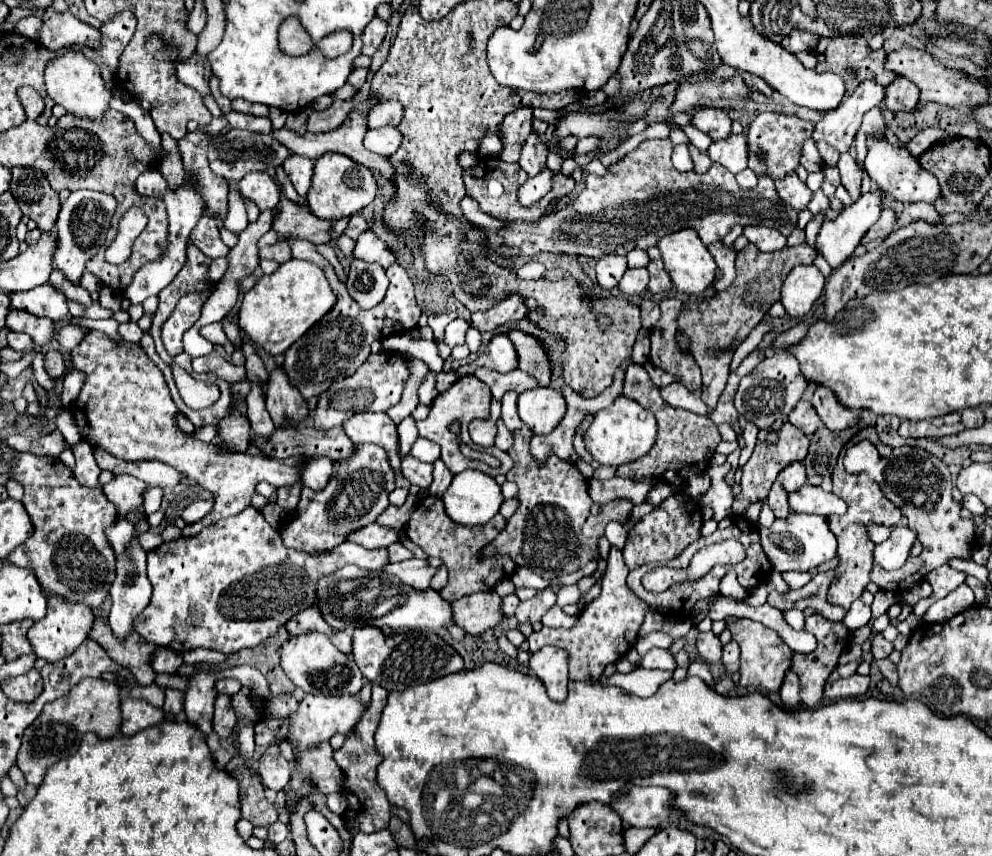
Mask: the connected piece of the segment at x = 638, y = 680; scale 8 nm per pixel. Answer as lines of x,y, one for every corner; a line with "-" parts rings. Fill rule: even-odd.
638,667
632,673
626,673
626,675
624,673
614,673
612,677
602,676
599,682
603,686
622,687
626,693
632,693
632,695
638,695
638,697
650,697
668,679
672,679
672,673
650,671
650,669

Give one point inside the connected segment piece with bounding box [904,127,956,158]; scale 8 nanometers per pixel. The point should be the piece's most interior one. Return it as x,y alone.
925,138

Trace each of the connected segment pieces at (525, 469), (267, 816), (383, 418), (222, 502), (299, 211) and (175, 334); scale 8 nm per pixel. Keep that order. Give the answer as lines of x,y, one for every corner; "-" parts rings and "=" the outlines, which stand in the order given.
524,425
514,431
514,445
508,455
514,467
506,473
508,481
518,485
518,511
508,519
506,529
482,549
482,555
508,555
518,567
528,567
542,579
560,579
562,575
576,573
584,569
590,561
598,559
598,537
604,537
604,529
610,521
622,525
628,523
632,503
624,499
614,499
606,503
600,515
590,513
592,499
588,495
588,485
578,467
556,455
550,455
544,467
538,467
529,451
532,431
=
240,767
226,769
230,775
234,775
240,783
240,811
242,817
248,819
254,827
270,827
276,819
276,807
264,797
264,785
256,775
242,773
=
358,413
350,419
346,419
346,425
342,427
346,435
354,443
376,443
380,445
390,460
390,465
395,471
395,485
409,489
411,483
402,475
400,451
398,451
398,431
394,421
386,413
=
90,331
72,351
72,365
74,369
86,373
86,383
80,397
70,407
84,441
92,447
104,447
112,455
126,461
156,459
168,463
216,495
212,513
194,525
186,525
182,535
194,537
200,529
244,511
250,505
258,481
268,481
274,487
292,487
302,483
298,467
250,453
218,453
214,445
194,441
178,431
174,425
174,415
178,409
172,401
164,375
150,361
150,357
146,357
138,343
116,343
104,333
=
282,197
280,205
274,207
272,229
282,239
306,239
320,245
330,241
332,224
328,220
318,219
304,205
296,205
=
206,291
202,295
184,295
178,301
172,315
164,321
164,325
162,325
162,341
164,341
166,351
172,357
182,353
182,335
200,317
200,307
202,307
202,303
206,301
208,295
210,295
210,291

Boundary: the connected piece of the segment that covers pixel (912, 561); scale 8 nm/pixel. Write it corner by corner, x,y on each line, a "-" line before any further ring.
860,441
846,451
844,467
848,473
864,471
874,477
884,495
908,517
908,527
918,535
920,543
924,545
922,553
918,557
910,557
908,563
904,563
904,567
898,571
886,571
880,565
874,565
870,577
882,591
894,591
900,595
916,581
932,573
934,567
948,563
952,557
972,557
972,545
976,545
976,523
972,521
972,517
962,519
962,505
952,499
950,471
938,457
920,447
904,445
894,449
892,455
884,459
878,455
878,449
870,441

